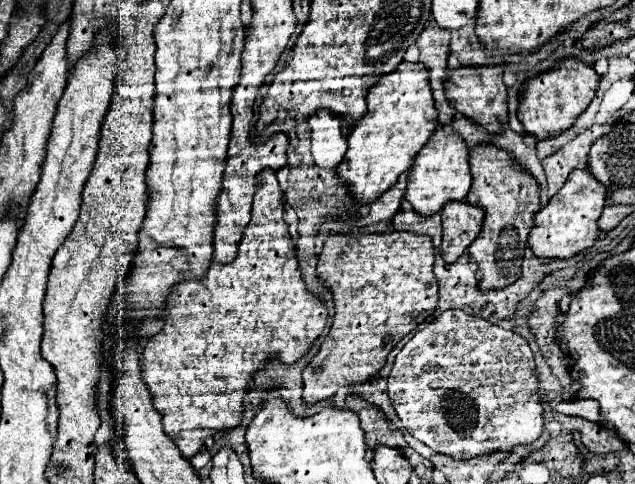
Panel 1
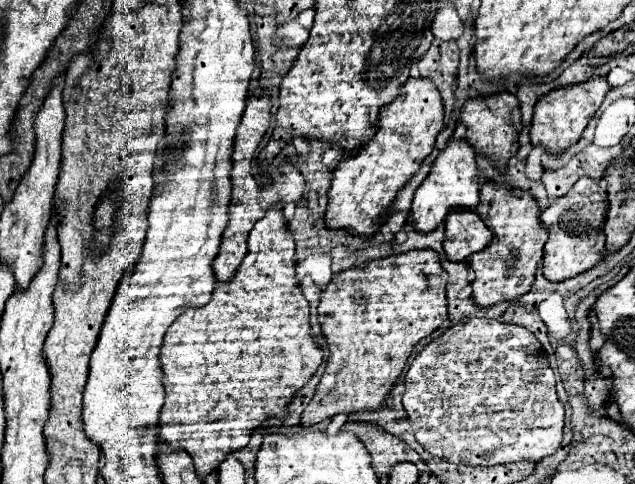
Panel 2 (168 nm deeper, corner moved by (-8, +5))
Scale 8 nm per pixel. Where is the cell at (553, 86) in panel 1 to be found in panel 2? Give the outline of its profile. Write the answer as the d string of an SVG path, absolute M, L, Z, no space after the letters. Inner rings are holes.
M596 76L588 82L566 86L566 88L554 90L554 92L546 94L544 98L540 98L536 104L536 110L534 110L532 126L530 126L532 146L542 146L548 154L560 154L560 152L568 150L572 144L576 144L580 140L584 128L588 126L588 122L596 114L596 110L600 108L608 90L610 90L610 86L608 86L606 78Z

